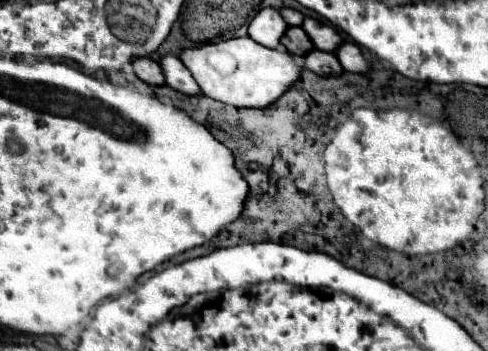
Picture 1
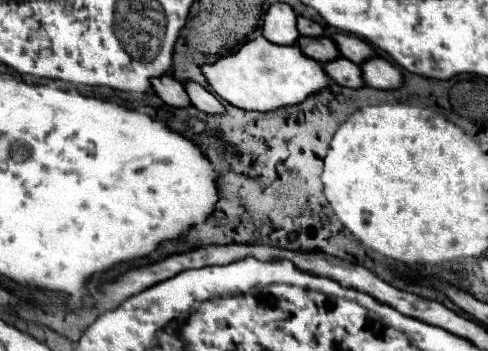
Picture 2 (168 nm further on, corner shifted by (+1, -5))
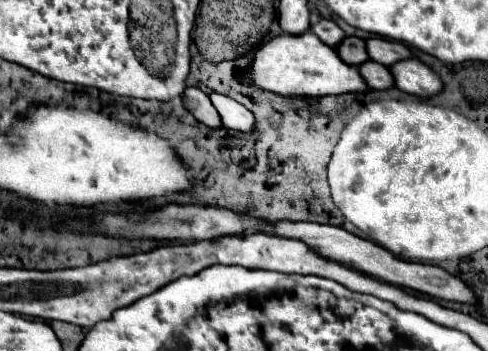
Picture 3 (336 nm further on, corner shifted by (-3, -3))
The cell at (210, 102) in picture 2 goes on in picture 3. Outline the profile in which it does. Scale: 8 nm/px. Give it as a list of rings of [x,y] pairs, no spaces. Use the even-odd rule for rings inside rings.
[[[210,96],[212,104],[216,106],[216,110],[220,112],[224,126],[236,132],[252,132],[256,126],[256,118],[254,114],[244,108],[242,104],[238,104],[236,100],[228,98],[228,96]]]

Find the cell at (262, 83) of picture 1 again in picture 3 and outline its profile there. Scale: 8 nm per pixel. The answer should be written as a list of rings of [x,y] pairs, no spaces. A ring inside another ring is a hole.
[[[312,30],[298,36],[282,34],[264,44],[260,50],[256,50],[252,60],[252,72],[248,72],[242,82],[256,84],[258,88],[268,88],[272,92],[288,96],[328,96],[370,90],[368,84],[364,84],[358,66],[350,66],[340,60],[338,52],[324,44]]]

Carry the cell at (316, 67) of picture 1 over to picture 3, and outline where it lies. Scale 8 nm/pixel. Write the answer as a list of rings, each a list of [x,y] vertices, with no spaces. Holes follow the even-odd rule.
[[[368,60],[368,64],[360,64],[360,74],[368,82],[372,90],[388,90],[394,88],[394,76],[388,66]]]

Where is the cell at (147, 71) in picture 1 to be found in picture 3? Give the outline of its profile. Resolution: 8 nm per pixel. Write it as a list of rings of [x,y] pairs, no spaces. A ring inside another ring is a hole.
[[[186,88],[184,92],[184,106],[192,112],[192,116],[206,124],[208,128],[224,128],[218,110],[214,108],[214,104],[210,102],[208,94],[200,92],[198,88]]]

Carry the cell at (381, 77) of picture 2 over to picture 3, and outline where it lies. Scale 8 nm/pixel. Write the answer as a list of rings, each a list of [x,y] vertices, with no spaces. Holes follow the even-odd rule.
[[[402,60],[396,62],[394,66],[390,66],[394,78],[396,78],[396,88],[420,96],[420,98],[430,98],[436,96],[438,92],[442,92],[444,82],[442,78],[428,68],[426,64],[418,62],[418,60]]]

